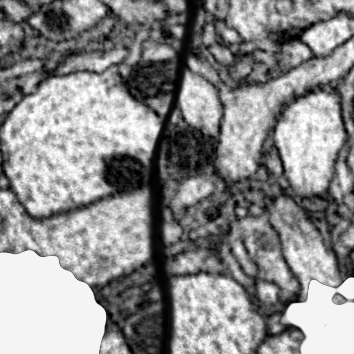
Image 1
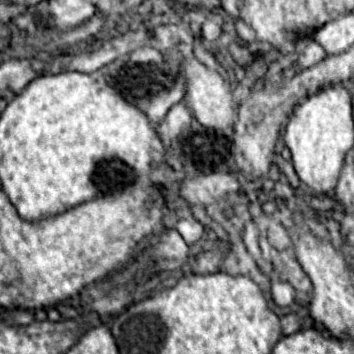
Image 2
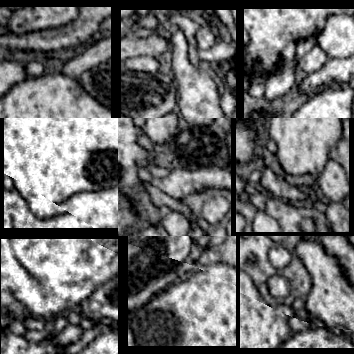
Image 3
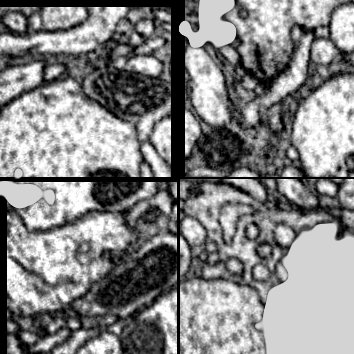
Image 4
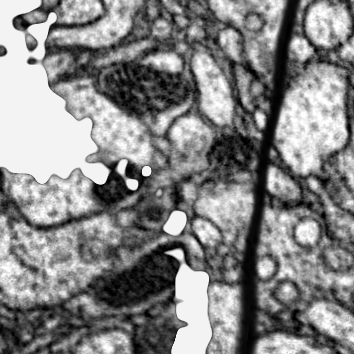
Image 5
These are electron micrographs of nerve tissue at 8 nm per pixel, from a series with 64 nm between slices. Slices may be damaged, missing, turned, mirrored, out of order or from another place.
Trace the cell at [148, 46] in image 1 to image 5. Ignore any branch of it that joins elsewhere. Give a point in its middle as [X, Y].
[166, 62]

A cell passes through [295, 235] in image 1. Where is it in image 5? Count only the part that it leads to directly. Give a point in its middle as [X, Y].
[340, 325]

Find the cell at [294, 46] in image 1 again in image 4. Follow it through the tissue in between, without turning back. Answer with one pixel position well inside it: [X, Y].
[323, 52]

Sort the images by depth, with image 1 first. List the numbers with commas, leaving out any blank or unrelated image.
1, 2, 3, 4, 5

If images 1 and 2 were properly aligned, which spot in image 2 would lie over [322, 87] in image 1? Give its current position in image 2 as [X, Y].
[333, 87]

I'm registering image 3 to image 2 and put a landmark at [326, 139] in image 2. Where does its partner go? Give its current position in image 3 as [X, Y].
[312, 132]

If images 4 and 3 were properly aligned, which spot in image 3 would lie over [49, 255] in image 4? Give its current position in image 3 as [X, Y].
[52, 256]

